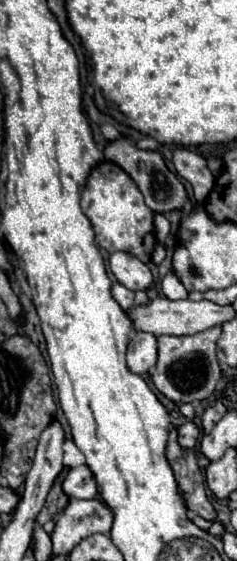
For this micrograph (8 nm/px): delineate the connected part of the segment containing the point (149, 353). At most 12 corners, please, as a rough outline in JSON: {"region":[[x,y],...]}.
{"region":[[135,331],[127,349],[133,373],[157,363],[157,339]]}

